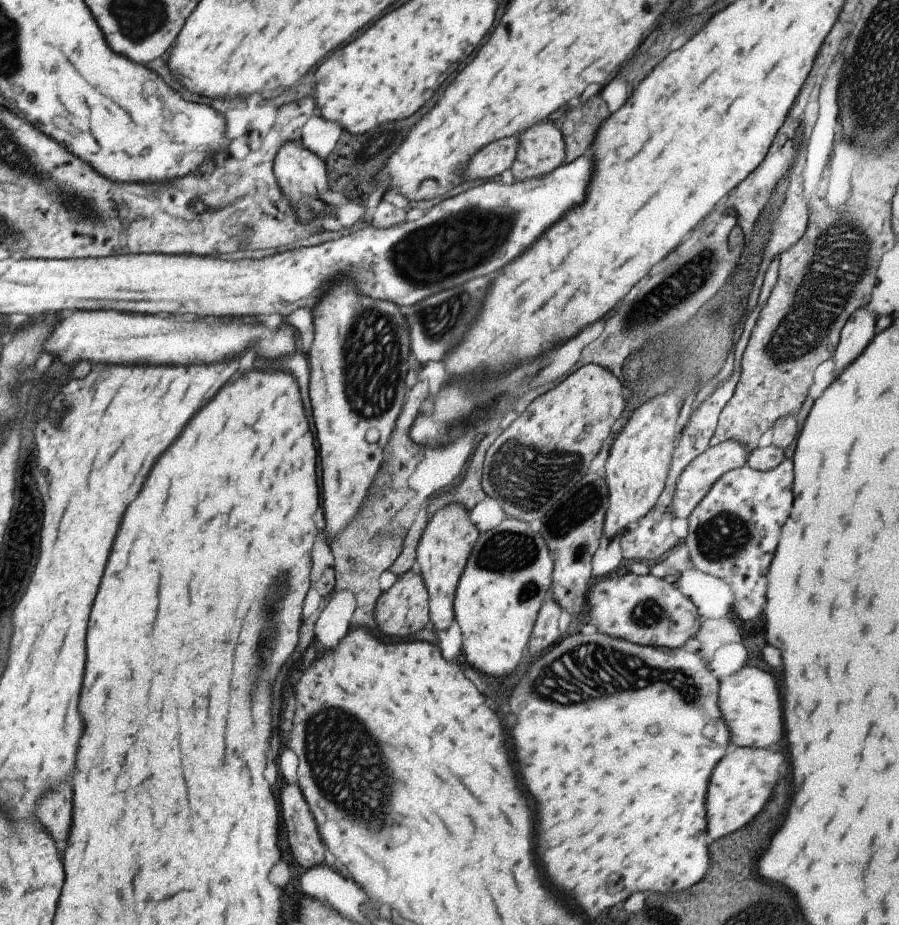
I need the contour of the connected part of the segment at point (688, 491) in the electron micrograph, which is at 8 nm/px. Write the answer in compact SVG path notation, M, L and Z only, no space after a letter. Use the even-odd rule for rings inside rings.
M726 441L718 443L716 446L708 447L700 456L697 456L677 478L671 502L673 518L688 518L696 505L706 496L715 480L718 480L722 473L740 468L746 464L748 454L747 450L739 442Z

